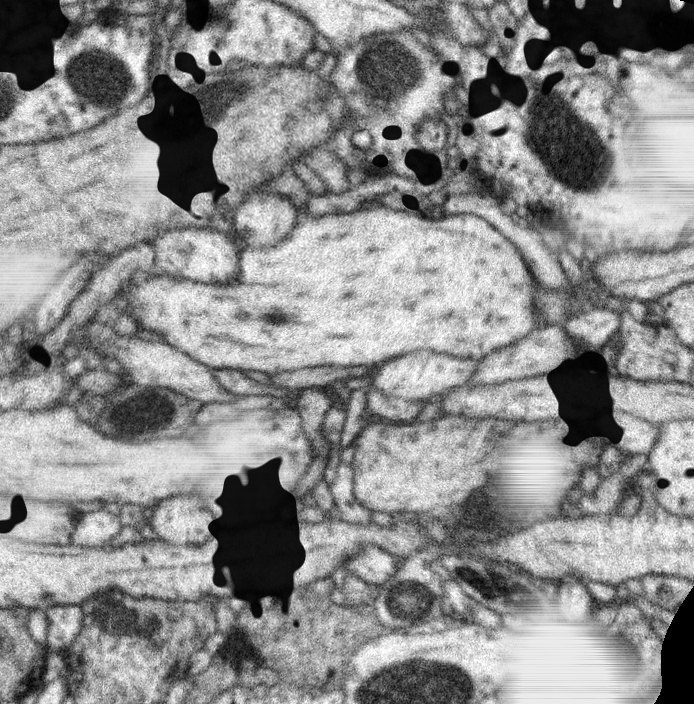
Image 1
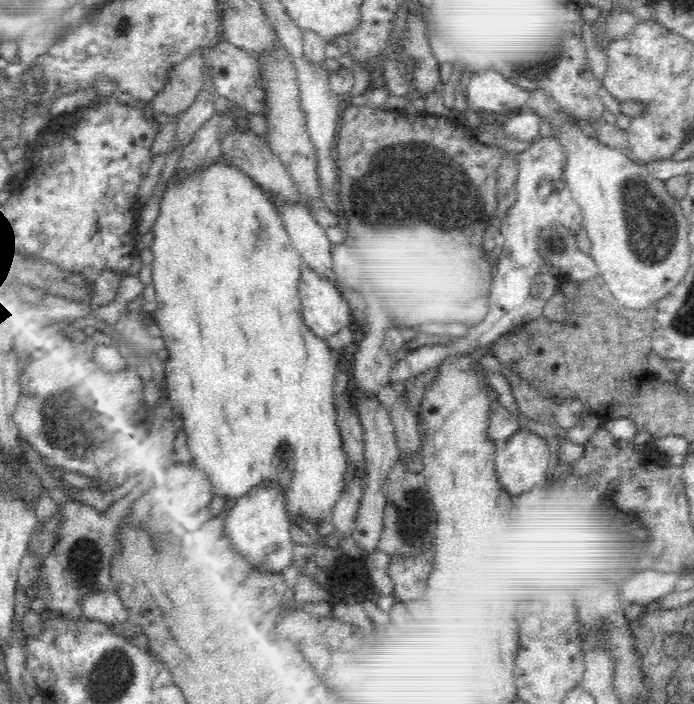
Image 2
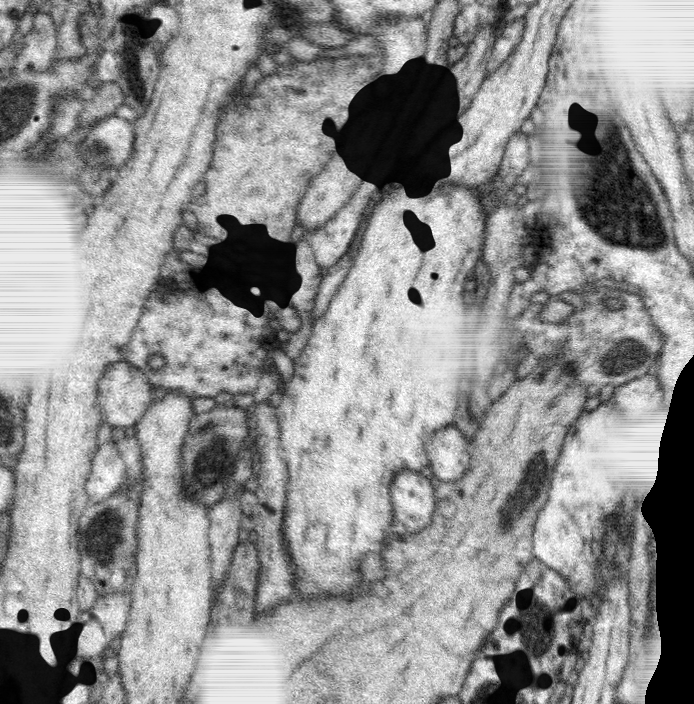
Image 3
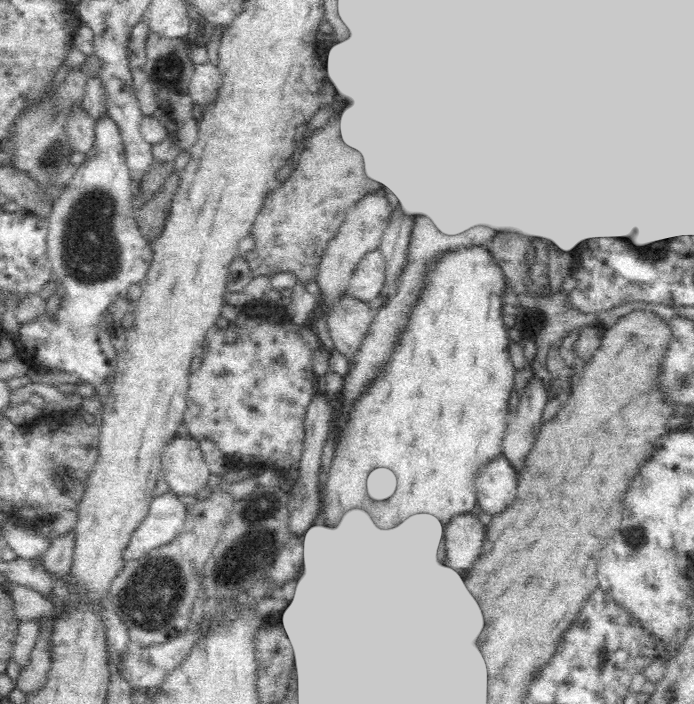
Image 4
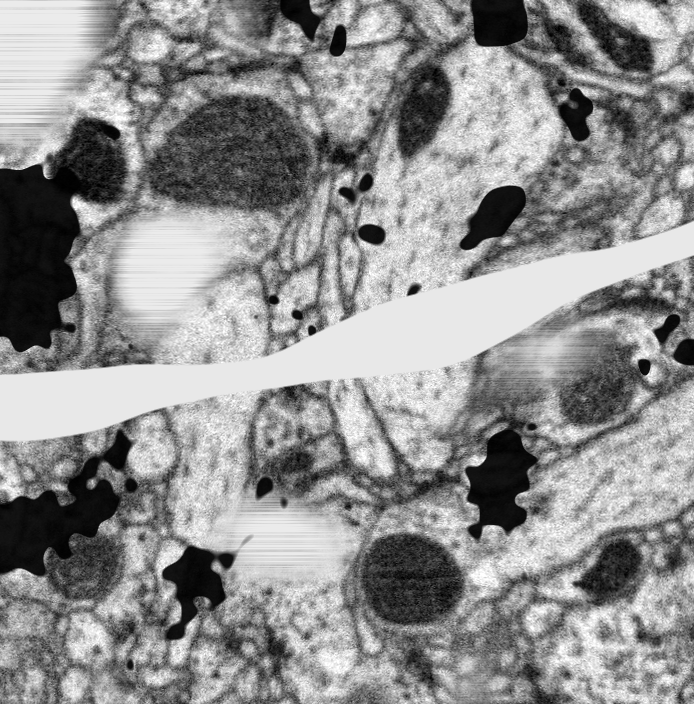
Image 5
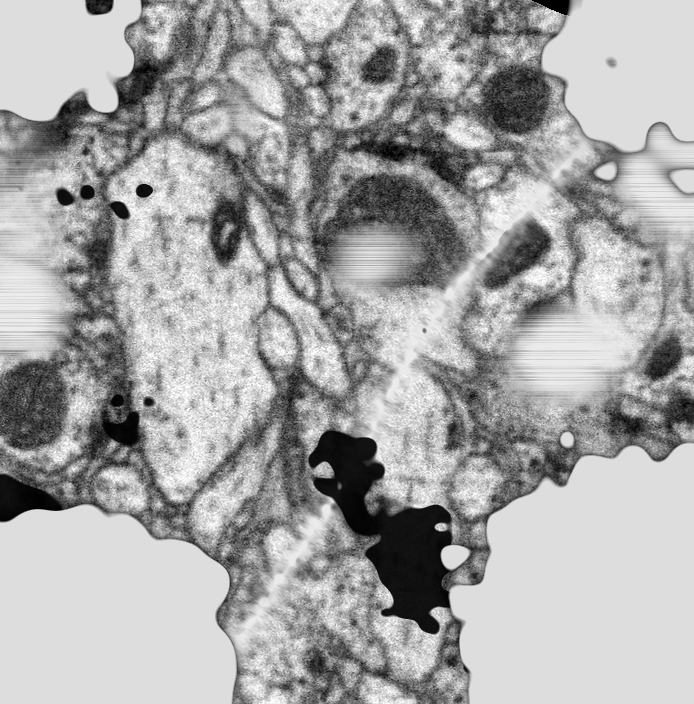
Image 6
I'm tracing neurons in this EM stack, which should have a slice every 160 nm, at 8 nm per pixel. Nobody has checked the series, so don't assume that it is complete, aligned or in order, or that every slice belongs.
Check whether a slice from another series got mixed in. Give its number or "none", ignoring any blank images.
none

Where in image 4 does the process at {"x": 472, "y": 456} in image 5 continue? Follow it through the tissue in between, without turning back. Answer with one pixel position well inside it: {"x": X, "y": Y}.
{"x": 495, "y": 486}

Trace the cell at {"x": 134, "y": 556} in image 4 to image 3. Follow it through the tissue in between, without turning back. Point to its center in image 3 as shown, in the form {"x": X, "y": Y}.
{"x": 107, "y": 469}

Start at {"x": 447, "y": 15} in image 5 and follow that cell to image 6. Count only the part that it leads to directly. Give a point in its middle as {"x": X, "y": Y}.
{"x": 211, "y": 128}

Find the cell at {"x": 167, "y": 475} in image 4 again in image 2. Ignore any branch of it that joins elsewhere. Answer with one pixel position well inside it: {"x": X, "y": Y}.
{"x": 522, "y": 463}

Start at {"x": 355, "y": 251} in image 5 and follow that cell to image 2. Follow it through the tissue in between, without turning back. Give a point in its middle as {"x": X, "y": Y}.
{"x": 325, "y": 311}

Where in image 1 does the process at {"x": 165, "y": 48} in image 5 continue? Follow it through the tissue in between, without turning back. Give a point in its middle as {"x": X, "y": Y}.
{"x": 573, "y": 603}

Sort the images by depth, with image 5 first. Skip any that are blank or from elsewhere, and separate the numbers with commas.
5, 6, 2, 1, 3, 4

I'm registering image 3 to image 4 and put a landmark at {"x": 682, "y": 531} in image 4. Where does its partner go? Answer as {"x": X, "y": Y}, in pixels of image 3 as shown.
{"x": 600, "y": 497}

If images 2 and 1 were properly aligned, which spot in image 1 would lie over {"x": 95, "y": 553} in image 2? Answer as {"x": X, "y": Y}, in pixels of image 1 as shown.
{"x": 229, "y": 73}

